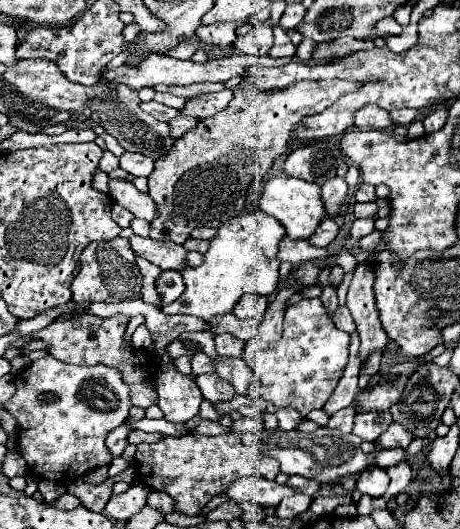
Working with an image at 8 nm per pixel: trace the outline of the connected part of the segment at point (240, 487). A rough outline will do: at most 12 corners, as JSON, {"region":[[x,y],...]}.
{"region":[[244,477],[226,491],[236,503],[278,507],[298,493],[262,477]]}

